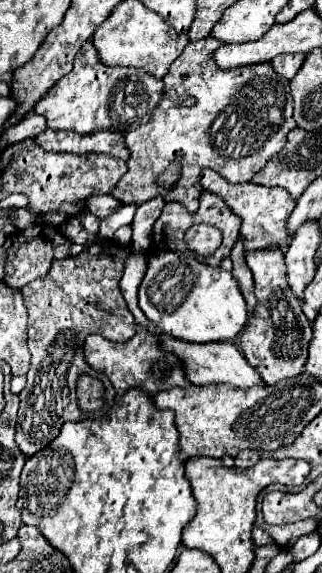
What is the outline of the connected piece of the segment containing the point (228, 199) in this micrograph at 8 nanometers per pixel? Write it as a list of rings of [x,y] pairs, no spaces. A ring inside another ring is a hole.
[[[201,170],[199,174],[199,184],[203,186],[203,190],[213,192],[217,196],[221,196],[225,200],[225,204],[243,220],[241,224],[241,238],[243,238],[243,248],[245,252],[249,250],[263,250],[269,246],[279,246],[283,248],[283,252],[287,250],[287,218],[291,216],[293,208],[295,208],[295,200],[287,194],[287,190],[283,188],[269,188],[269,186],[259,186],[255,182],[247,182],[247,184],[227,184],[227,180],[223,180],[223,176],[215,174],[215,170]]]

